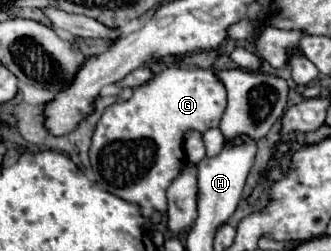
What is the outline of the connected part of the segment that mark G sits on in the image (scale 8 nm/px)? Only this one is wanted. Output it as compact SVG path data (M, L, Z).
M179 65L165 68L163 72L155 74L149 82L137 86L129 100L117 100L115 104L105 108L101 120L97 122L89 150L93 180L97 182L99 188L131 204L137 204L145 216L149 216L153 210L165 212L167 210L165 190L173 182L173 178L181 172L181 166L185 164L183 134L187 130L205 132L209 128L219 126L219 120L225 112L225 104L227 104L227 92L223 84L217 80L213 70Z

